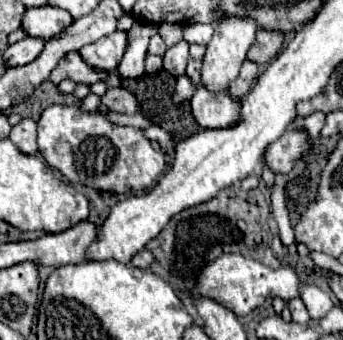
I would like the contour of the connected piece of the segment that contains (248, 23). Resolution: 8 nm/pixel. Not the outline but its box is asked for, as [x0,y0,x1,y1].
[200,17,258,91]

